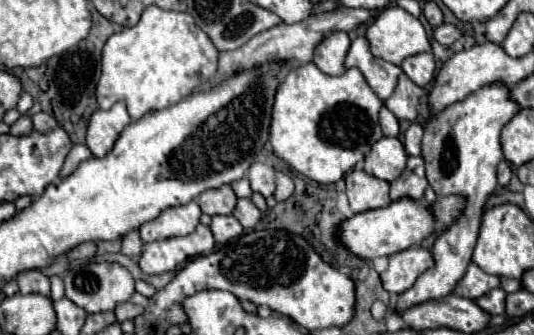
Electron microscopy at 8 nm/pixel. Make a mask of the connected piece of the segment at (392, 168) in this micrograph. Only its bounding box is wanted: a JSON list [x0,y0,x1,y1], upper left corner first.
[365,137,407,181]

